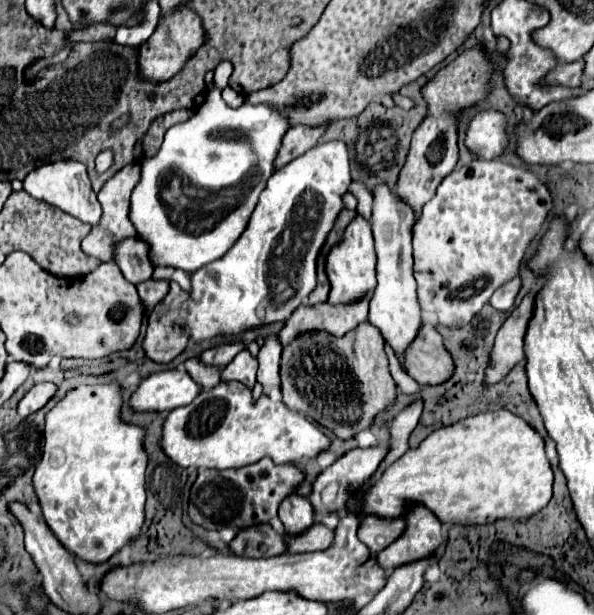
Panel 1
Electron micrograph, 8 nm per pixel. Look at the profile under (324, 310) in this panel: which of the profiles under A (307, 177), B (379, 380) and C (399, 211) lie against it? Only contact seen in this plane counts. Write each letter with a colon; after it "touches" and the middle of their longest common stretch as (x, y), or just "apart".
A: touches (295, 310)
B: touches (326, 332)
C: touches (368, 308)

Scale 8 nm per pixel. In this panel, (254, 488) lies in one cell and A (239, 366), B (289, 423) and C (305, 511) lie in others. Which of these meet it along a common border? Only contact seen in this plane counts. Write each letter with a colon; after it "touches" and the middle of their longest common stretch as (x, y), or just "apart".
A: apart
B: touches (246, 465)
C: touches (283, 500)

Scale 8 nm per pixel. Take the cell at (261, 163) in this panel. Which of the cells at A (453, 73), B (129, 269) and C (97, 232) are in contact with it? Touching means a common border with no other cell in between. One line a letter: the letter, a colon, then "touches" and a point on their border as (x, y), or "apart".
A: apart
B: touches (147, 252)
C: touches (128, 200)

